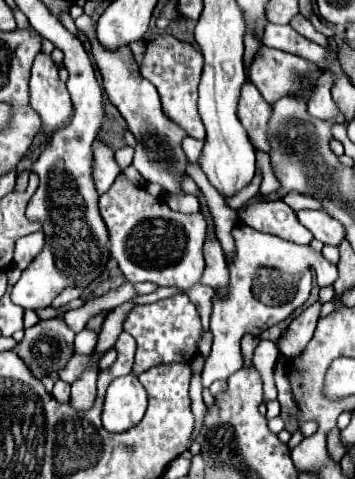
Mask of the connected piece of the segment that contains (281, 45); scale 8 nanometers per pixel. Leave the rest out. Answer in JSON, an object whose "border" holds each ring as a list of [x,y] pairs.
{"border":[[[265,24],[263,32],[263,44],[269,48],[277,48],[295,56],[301,56],[305,60],[311,60],[317,68],[325,70],[327,58],[337,58],[333,52],[329,52],[325,46],[319,46],[301,34],[297,34],[291,26],[277,26],[277,24]]]}

